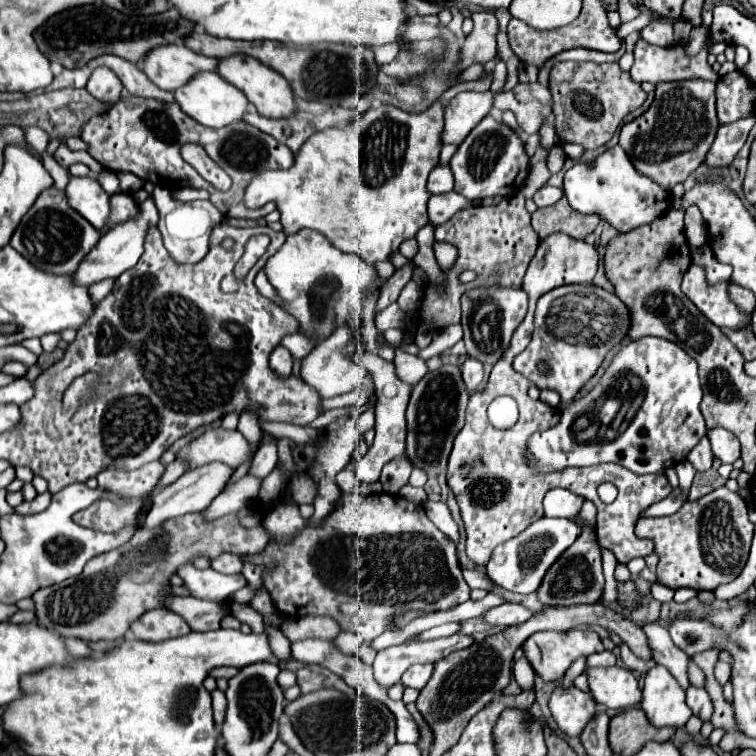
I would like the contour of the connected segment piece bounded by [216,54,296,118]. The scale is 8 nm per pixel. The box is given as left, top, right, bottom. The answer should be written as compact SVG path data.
M236 54L236 56L220 58L216 70L226 82L240 88L246 94L248 102L254 104L258 114L262 114L262 116L266 116L266 118L284 118L284 116L290 116L296 110L294 94L292 94L292 88L286 84L286 80L282 76L278 76L272 68L264 66L262 62L258 62L252 56Z

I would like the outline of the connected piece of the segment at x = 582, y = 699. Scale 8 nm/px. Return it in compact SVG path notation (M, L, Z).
M576 686L554 688L548 706L558 728L568 736L580 736L580 730L584 730L582 726L590 722L592 714L596 714L594 698Z

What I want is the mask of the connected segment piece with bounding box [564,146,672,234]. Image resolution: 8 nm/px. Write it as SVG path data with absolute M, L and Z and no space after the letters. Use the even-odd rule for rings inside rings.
M620 146L604 150L604 156L596 158L596 166L576 162L564 176L564 192L568 194L568 204L576 212L598 214L622 234L652 224L656 218L666 214L672 204L672 194L640 174Z

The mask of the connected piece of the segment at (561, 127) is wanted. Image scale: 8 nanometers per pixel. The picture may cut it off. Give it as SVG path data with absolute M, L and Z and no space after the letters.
M558 62L550 72L550 92L558 138L580 144L586 150L606 146L620 122L646 100L646 92L640 84L636 84L628 72L622 72L616 62Z

